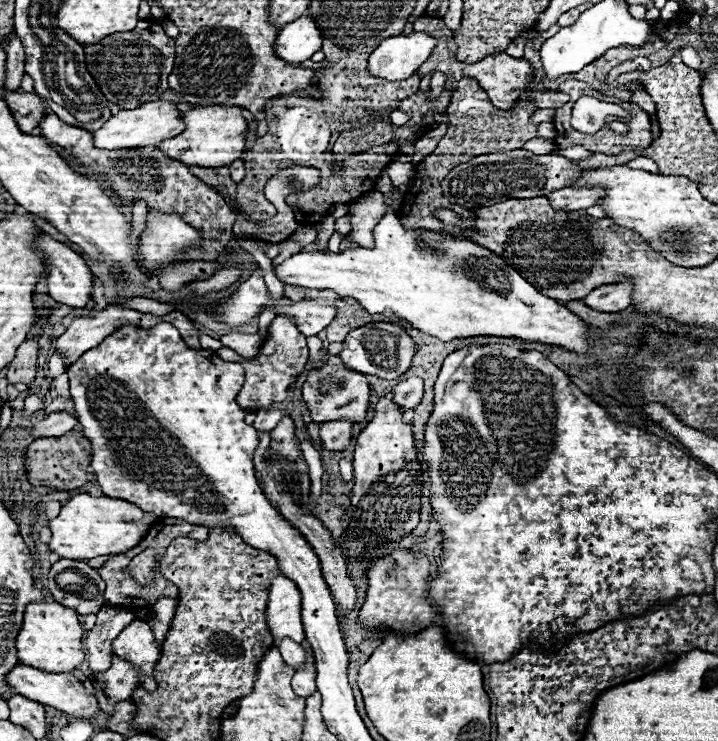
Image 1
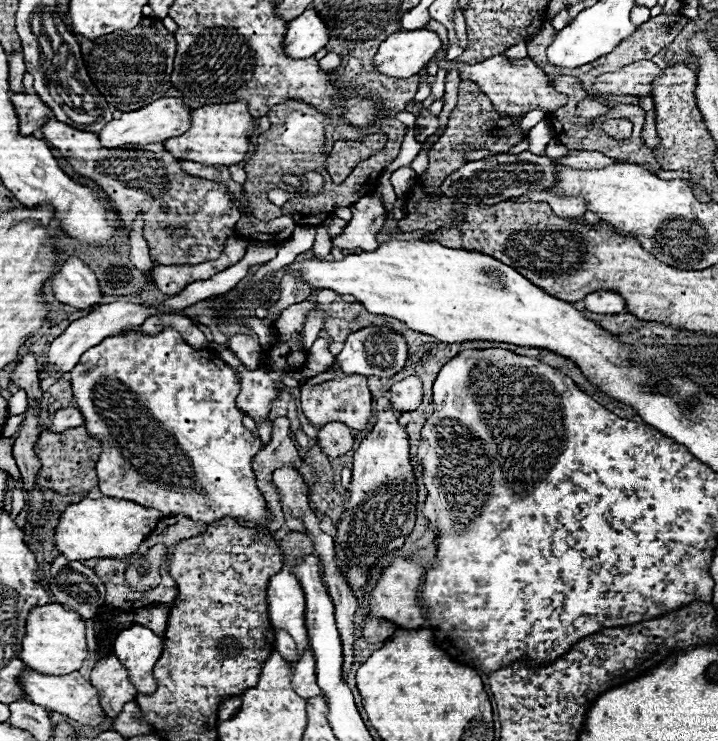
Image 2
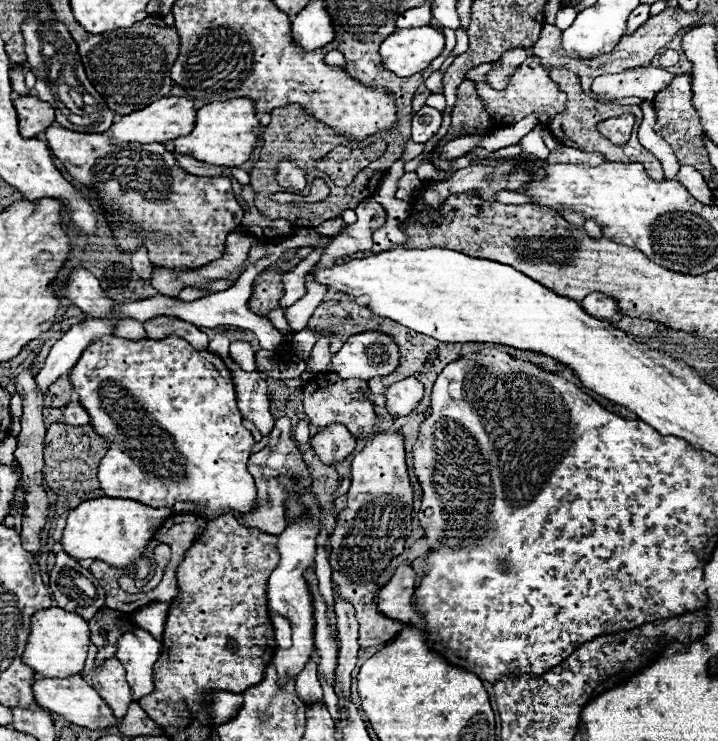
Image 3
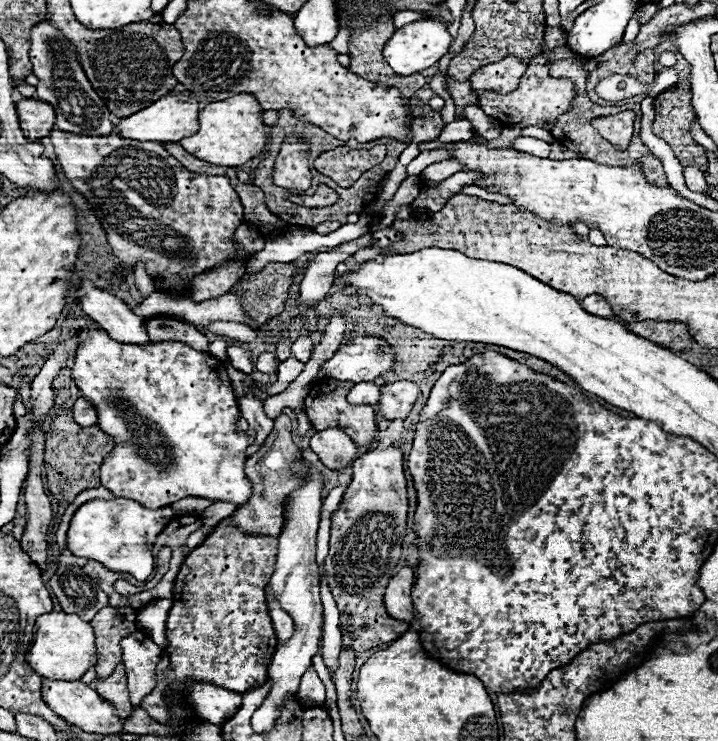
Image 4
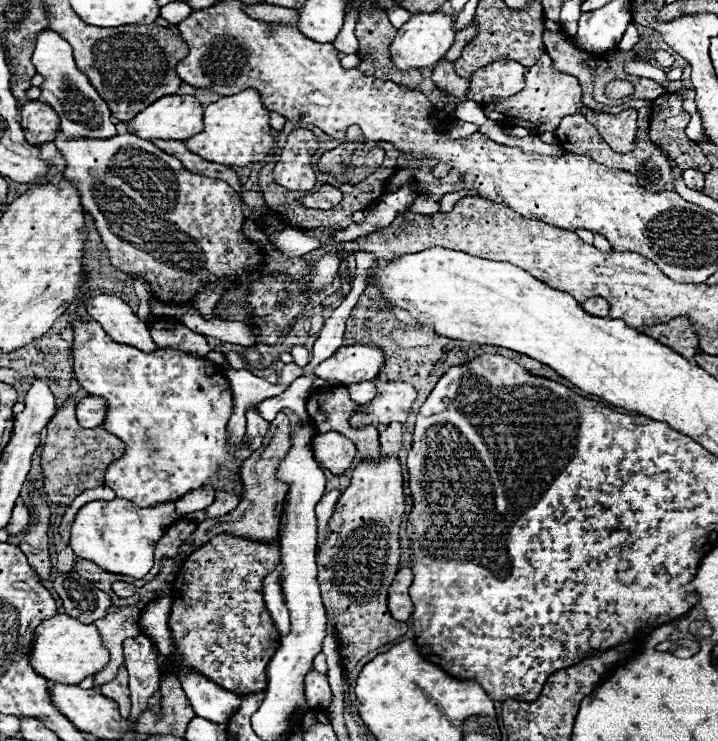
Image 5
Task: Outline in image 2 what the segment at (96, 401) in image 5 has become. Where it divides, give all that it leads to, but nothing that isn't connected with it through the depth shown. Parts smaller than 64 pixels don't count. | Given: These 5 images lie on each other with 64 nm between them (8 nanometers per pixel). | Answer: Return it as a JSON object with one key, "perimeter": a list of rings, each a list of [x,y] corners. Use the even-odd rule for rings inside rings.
{"perimeter":[[[64,408],[64,410],[58,410],[50,422],[50,426],[46,426],[46,430],[50,432],[62,432],[62,430],[68,430],[68,428],[78,428],[84,424],[84,418],[80,414],[78,408]]]}

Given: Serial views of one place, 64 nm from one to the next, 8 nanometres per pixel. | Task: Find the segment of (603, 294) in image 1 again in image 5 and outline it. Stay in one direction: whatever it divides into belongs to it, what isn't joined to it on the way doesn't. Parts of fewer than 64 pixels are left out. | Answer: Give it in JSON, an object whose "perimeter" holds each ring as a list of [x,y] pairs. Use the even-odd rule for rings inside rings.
{"perimeter":[[[600,296],[588,298],[588,300],[582,304],[582,308],[584,308],[588,314],[592,314],[592,316],[608,316],[608,302],[606,302],[604,298],[600,298]]]}

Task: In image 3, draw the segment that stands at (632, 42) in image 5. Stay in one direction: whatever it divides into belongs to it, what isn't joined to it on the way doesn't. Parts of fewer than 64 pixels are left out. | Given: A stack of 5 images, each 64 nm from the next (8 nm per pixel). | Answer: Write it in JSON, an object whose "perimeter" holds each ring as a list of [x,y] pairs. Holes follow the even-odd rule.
{"perimeter":[[[640,4],[628,18],[627,35],[634,33],[650,17],[650,5]]]}

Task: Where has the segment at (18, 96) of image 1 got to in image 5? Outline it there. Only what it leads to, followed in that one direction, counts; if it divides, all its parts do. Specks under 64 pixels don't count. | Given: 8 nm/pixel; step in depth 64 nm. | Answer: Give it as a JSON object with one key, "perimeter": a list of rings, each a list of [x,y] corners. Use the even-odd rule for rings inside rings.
{"perimeter":[[[28,100],[20,108],[20,118],[20,125],[30,144],[40,146],[48,140],[54,140],[60,132],[58,114],[48,104],[42,104],[38,100]]]}

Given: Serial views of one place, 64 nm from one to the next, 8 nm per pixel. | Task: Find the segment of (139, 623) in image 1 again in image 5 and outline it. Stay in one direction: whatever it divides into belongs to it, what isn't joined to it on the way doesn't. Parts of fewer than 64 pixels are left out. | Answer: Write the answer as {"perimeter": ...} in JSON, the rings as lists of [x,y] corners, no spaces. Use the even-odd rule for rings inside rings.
{"perimeter":[[[144,634],[128,638],[122,642],[124,648],[124,666],[130,674],[130,698],[132,712],[130,720],[134,722],[140,712],[146,710],[148,698],[160,690],[160,670],[158,670],[158,650]]]}

